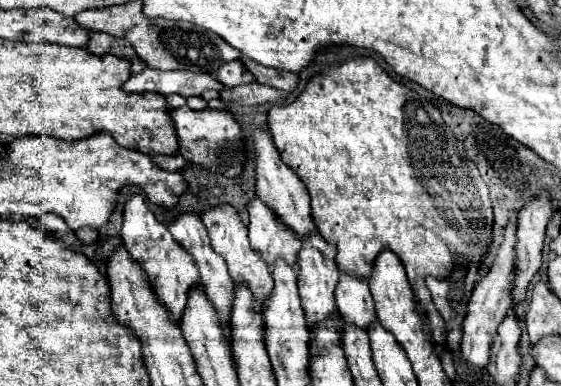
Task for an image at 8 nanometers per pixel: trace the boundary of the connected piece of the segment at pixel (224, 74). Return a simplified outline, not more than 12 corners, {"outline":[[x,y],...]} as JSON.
{"outline":[[240,60],[222,64],[216,78],[224,86],[252,82]]}

